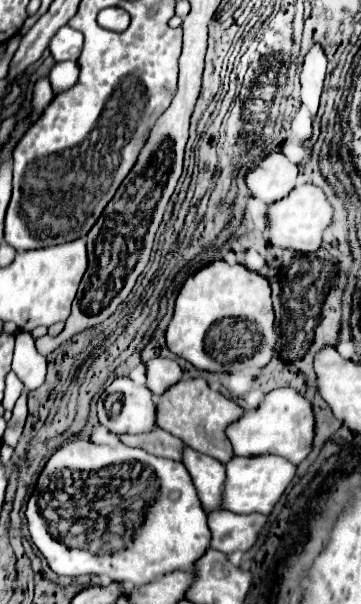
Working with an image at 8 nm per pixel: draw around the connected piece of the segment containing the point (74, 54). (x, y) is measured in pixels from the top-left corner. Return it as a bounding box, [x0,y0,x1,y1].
[50,26,84,62]

